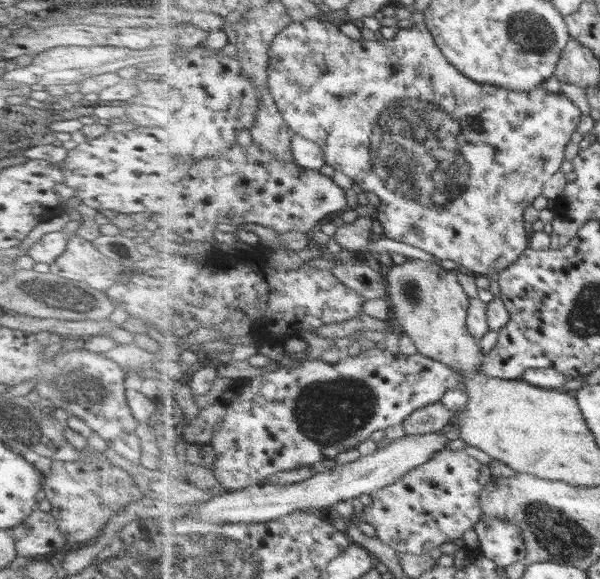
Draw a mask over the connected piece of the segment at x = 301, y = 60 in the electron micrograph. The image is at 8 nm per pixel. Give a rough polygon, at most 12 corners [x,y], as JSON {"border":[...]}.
{"border":[[424,24],[271,44],[290,130],[384,236],[496,276],[581,109]]}

